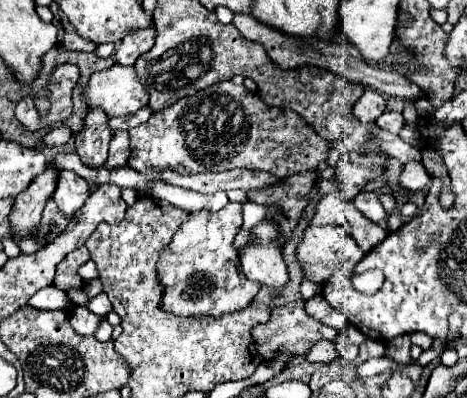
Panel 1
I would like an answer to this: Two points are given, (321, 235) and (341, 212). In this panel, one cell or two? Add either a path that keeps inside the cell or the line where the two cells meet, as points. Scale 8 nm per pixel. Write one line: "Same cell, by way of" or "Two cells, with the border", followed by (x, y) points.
Two cells, with the border (311, 224), (342, 226), (358, 243), (358, 246), (360, 246), (365, 255)

